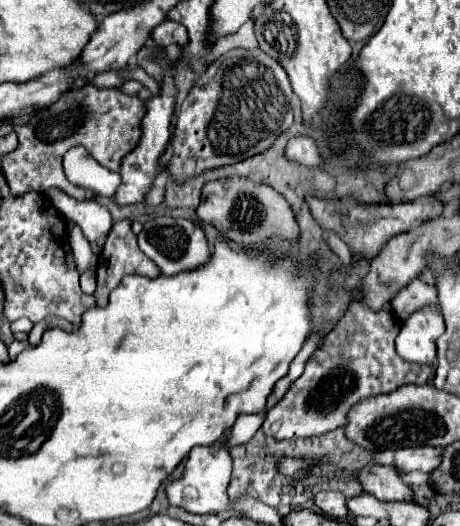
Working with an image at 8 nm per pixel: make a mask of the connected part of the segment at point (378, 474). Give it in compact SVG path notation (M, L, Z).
M376 465L370 469L362 469L358 479L364 491L372 493L380 501L414 501L414 491L404 481L404 475L392 465Z

